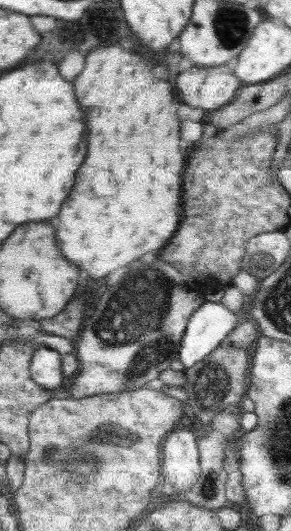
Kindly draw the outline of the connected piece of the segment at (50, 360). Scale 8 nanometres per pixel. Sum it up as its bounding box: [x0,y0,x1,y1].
[29,346,63,391]

